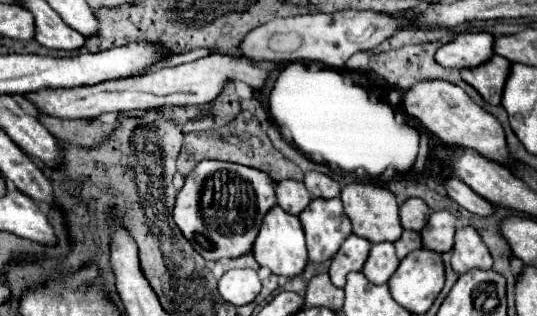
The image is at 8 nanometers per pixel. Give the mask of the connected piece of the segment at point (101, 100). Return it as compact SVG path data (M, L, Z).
M212 53L204 59L184 63L178 67L158 69L148 75L104 81L92 87L72 87L72 89L40 89L36 93L28 93L30 99L42 113L60 117L60 119L94 119L104 113L120 113L132 109L154 109L154 107L170 107L170 105L196 105L210 103L216 99L228 81L242 81L252 89L262 89L268 75L278 67L272 61L250 61L244 57L232 57L222 53Z

